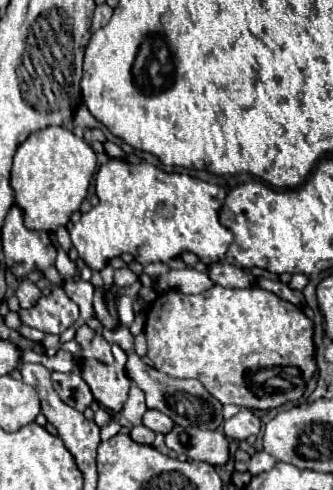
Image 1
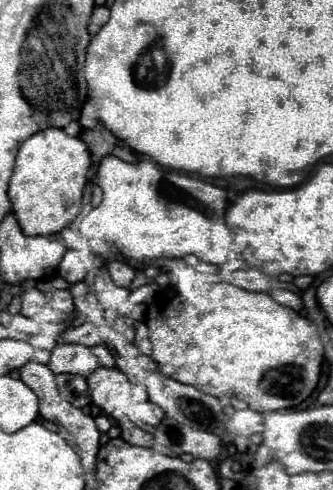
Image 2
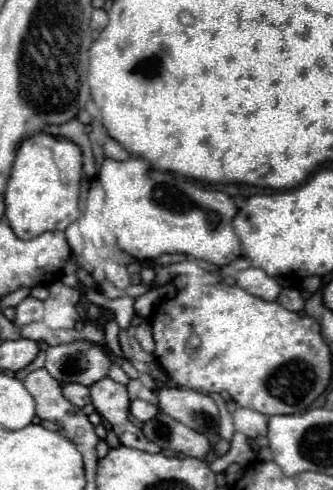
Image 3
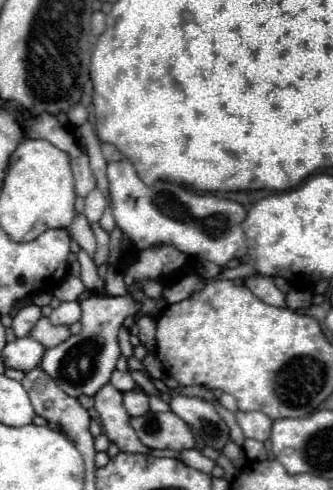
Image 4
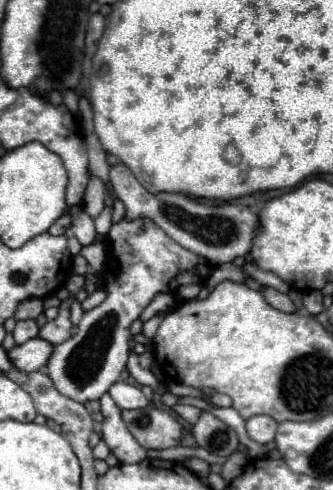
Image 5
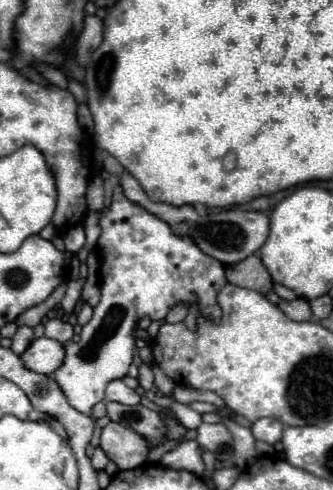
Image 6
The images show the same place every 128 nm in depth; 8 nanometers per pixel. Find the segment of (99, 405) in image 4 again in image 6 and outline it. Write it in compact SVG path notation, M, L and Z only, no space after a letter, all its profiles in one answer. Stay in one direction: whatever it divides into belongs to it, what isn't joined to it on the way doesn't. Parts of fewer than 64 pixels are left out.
M110 422L108 426L104 426L100 448L118 466L118 470L132 470L142 466L150 450L148 440L144 440L144 436L116 422Z

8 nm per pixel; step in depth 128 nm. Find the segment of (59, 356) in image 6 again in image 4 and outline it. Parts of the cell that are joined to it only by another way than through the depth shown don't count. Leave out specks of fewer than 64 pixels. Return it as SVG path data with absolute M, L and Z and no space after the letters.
M16 338L14 342L8 342L2 358L6 368L30 372L32 368L40 366L40 360L44 356L44 346L34 338Z

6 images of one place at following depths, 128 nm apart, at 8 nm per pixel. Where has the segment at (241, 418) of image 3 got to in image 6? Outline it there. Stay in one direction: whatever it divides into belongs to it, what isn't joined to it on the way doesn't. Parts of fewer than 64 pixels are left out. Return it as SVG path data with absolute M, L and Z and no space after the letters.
M260 418L252 424L252 434L256 440L262 440L262 442L268 442L268 444L276 444L280 438L282 438L282 432L284 432L284 426L274 420L274 418Z

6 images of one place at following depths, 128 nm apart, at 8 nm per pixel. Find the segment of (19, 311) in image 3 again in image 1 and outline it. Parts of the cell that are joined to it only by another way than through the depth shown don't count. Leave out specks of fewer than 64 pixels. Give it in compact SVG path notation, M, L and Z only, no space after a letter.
M22 282L16 290L16 298L20 302L20 308L32 308L32 304L36 304L36 300L40 296L42 296L40 290L32 282Z

